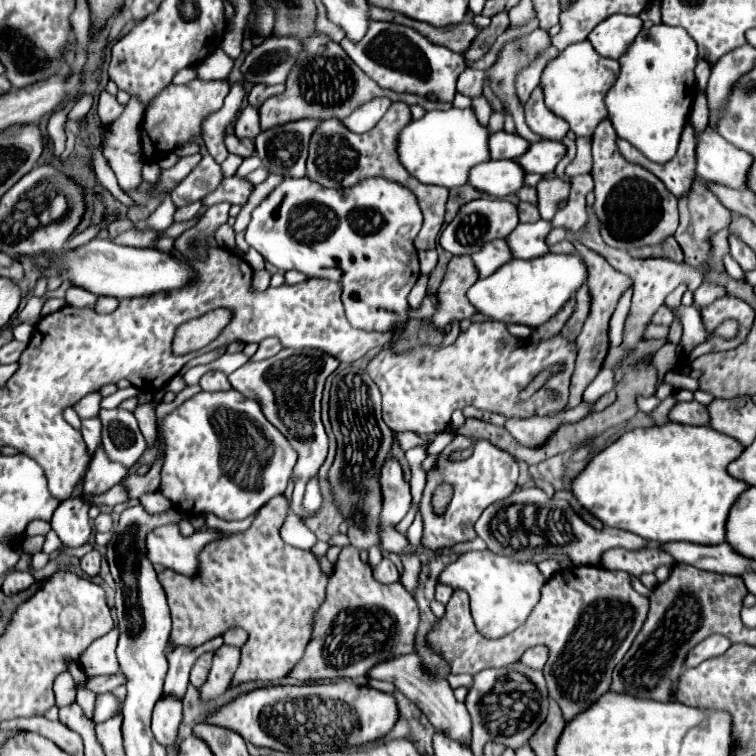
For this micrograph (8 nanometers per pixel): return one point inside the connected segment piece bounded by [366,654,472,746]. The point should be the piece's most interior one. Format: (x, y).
(433, 696)

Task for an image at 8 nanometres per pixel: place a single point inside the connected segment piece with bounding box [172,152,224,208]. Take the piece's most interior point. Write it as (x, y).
(207, 175)

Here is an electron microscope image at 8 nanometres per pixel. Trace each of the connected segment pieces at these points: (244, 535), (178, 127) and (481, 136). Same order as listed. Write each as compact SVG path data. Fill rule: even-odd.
M284 496L272 498L260 512L254 524L246 532L232 534L230 538L214 540L206 544L200 554L200 568L194 576L178 574L170 568L158 574L158 580L166 592L166 600L172 612L170 642L178 646L200 646L206 640L222 636L228 628L240 626L250 632L248 642L242 648L242 666L234 674L234 684L244 680L280 680L288 676L290 668L300 660L312 634L312 612L324 602L324 590L328 578L320 572L316 556L310 550L288 546L280 538L280 526L286 520L288 504Z
M192 80L184 86L170 84L168 88L164 88L164 92L152 102L152 108L144 114L144 122L142 122L140 138L142 138L142 154L146 156L146 162L160 162L162 160L160 154L166 154L176 144L186 142L192 136L198 136L202 118L220 110L228 92L230 86L226 80L218 80L218 82ZM160 146L166 148L160 150Z
M428 110L420 120L406 124L396 138L396 152L400 164L422 184L436 184L456 188L468 182L468 168L490 160L488 130L480 126L474 110Z

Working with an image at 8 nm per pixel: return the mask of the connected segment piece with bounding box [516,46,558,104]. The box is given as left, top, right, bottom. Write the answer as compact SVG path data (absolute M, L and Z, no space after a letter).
M550 46L544 52L540 52L536 56L536 60L516 76L516 96L518 96L520 104L524 104L530 98L532 90L538 86L540 72L544 70L544 64L548 64L548 60L552 60L556 56L558 56L558 50L554 46Z

